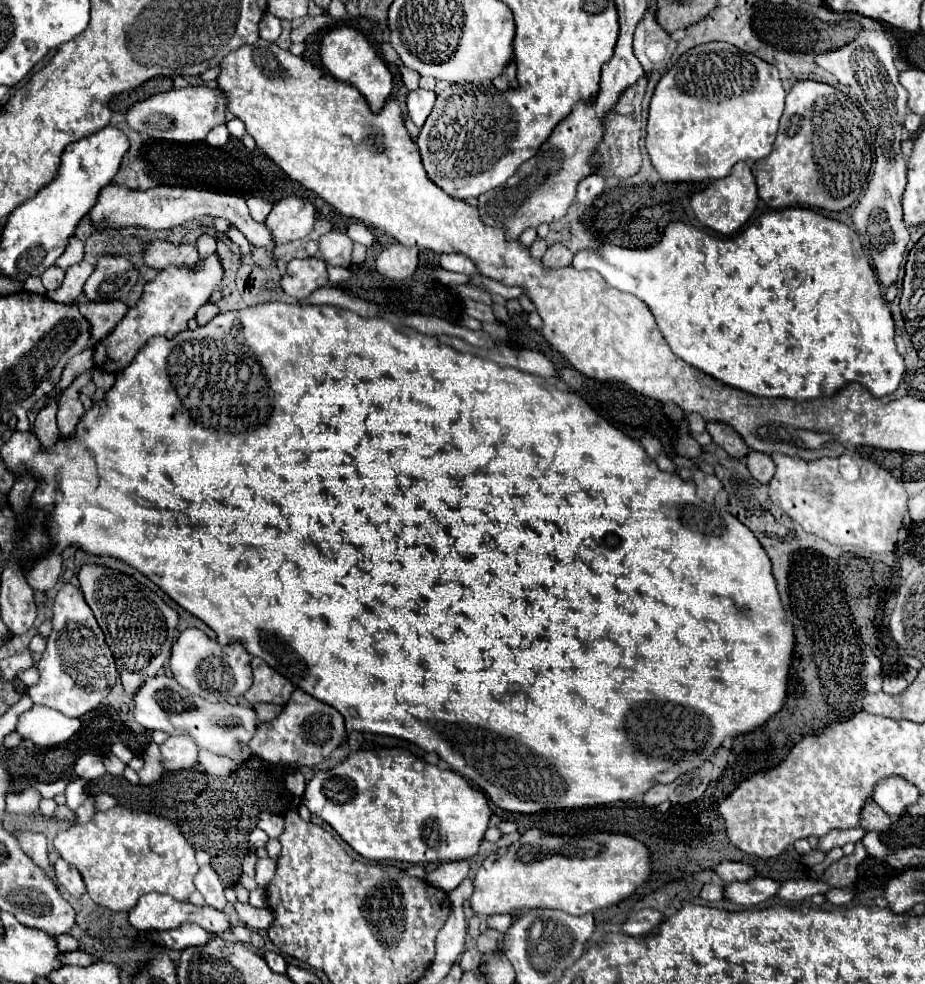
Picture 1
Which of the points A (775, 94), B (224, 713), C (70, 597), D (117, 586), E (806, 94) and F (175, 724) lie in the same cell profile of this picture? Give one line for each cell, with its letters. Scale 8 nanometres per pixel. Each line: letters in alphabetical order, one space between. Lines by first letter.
A
B F
C
D
E

